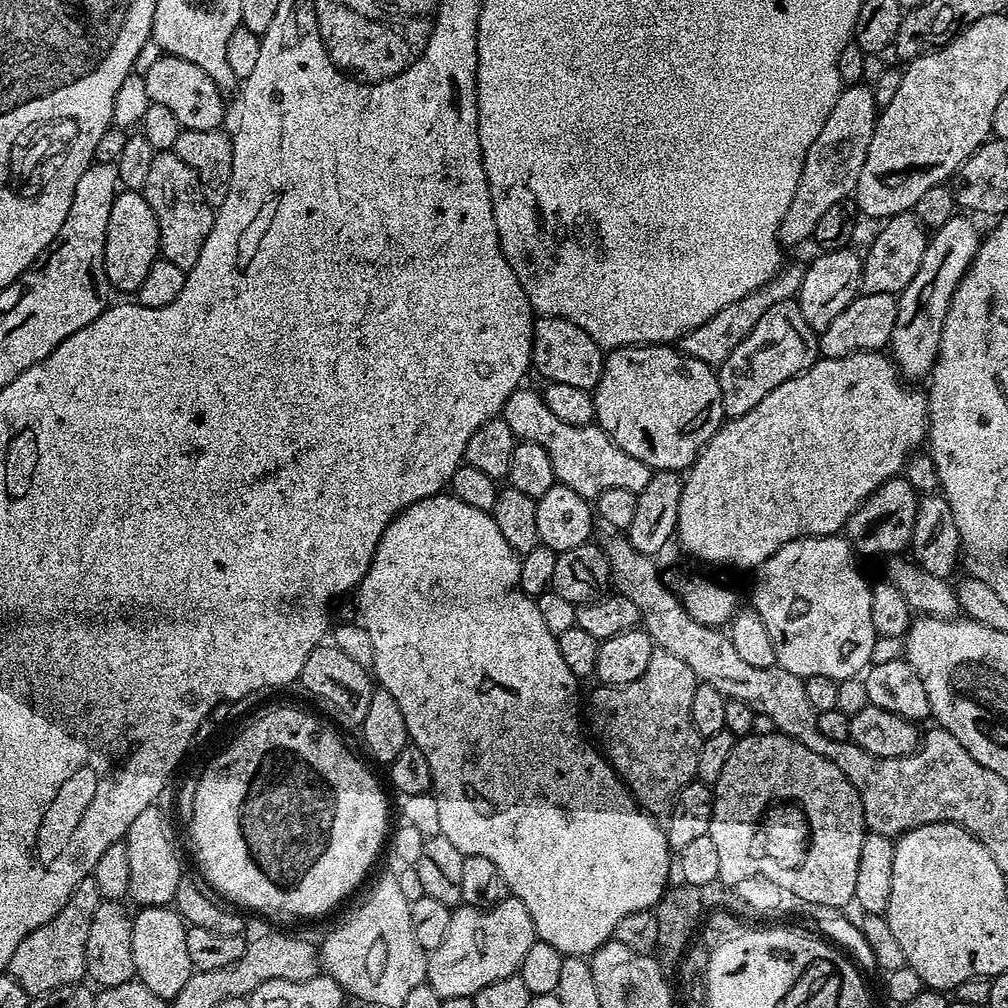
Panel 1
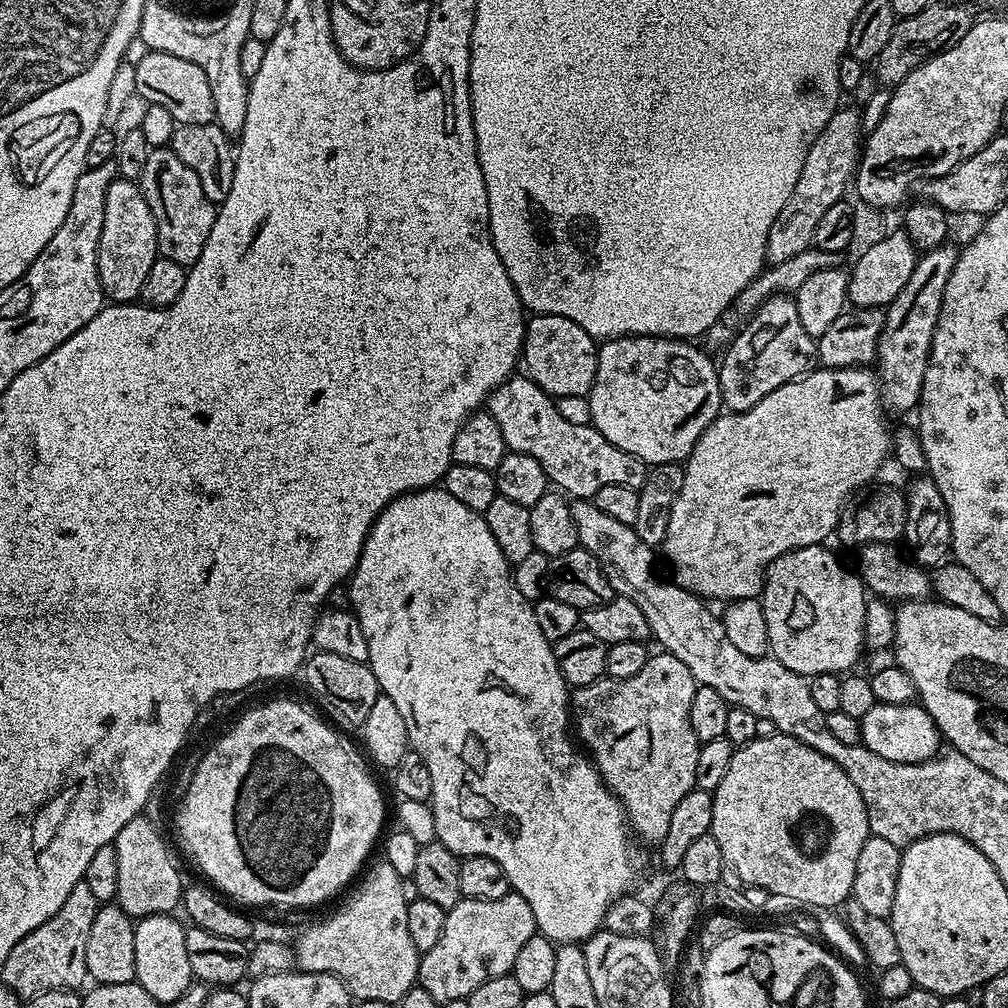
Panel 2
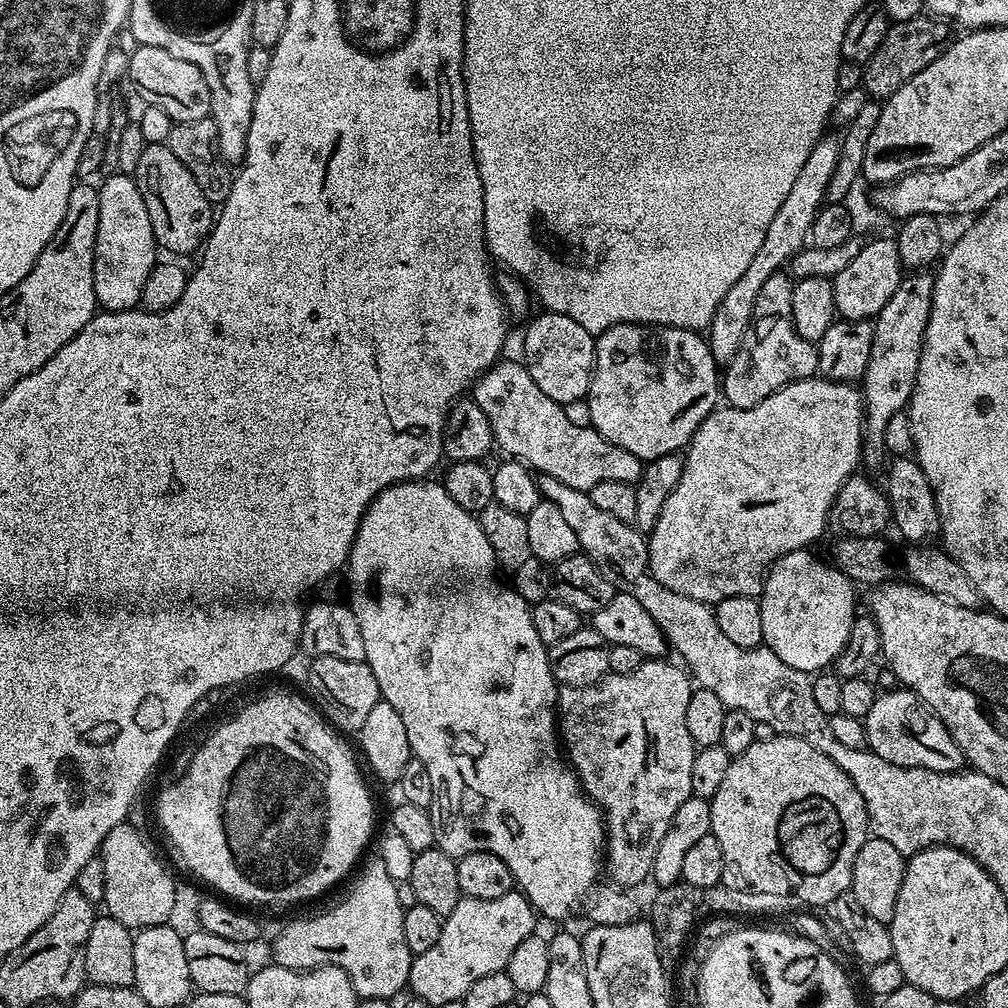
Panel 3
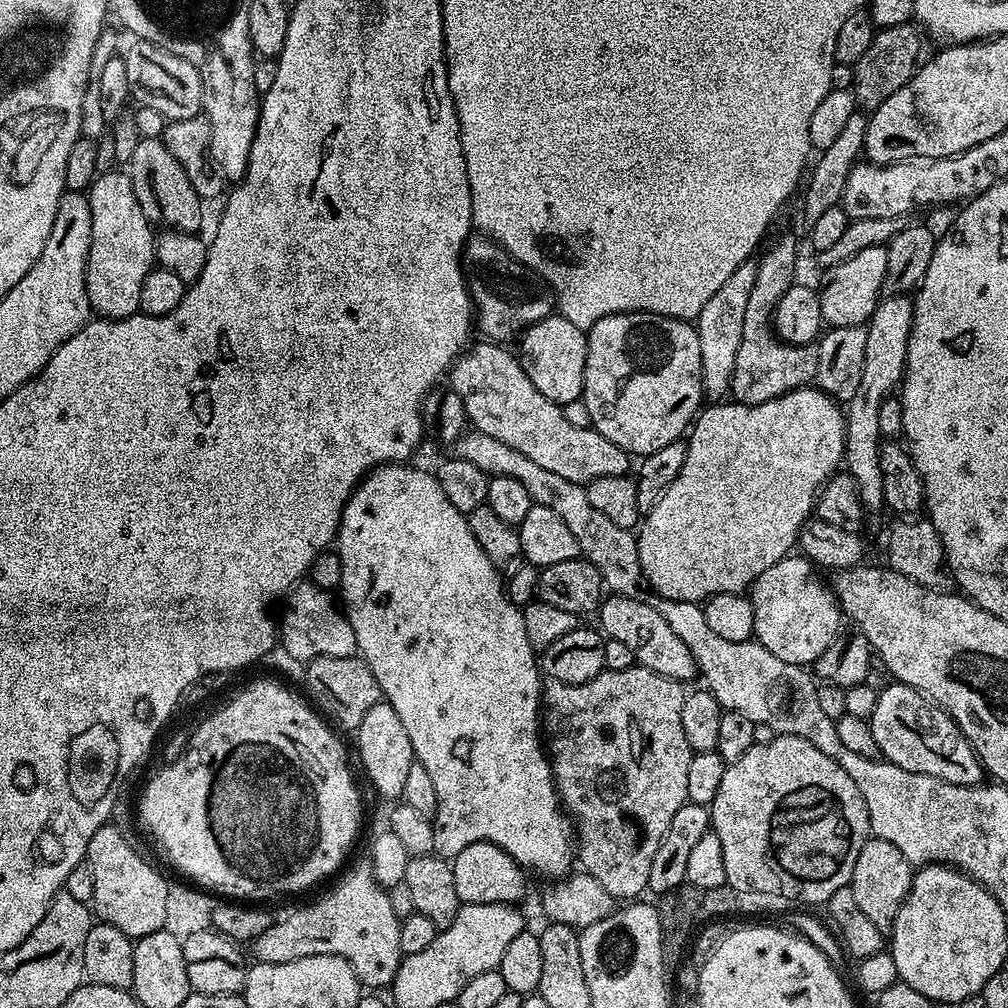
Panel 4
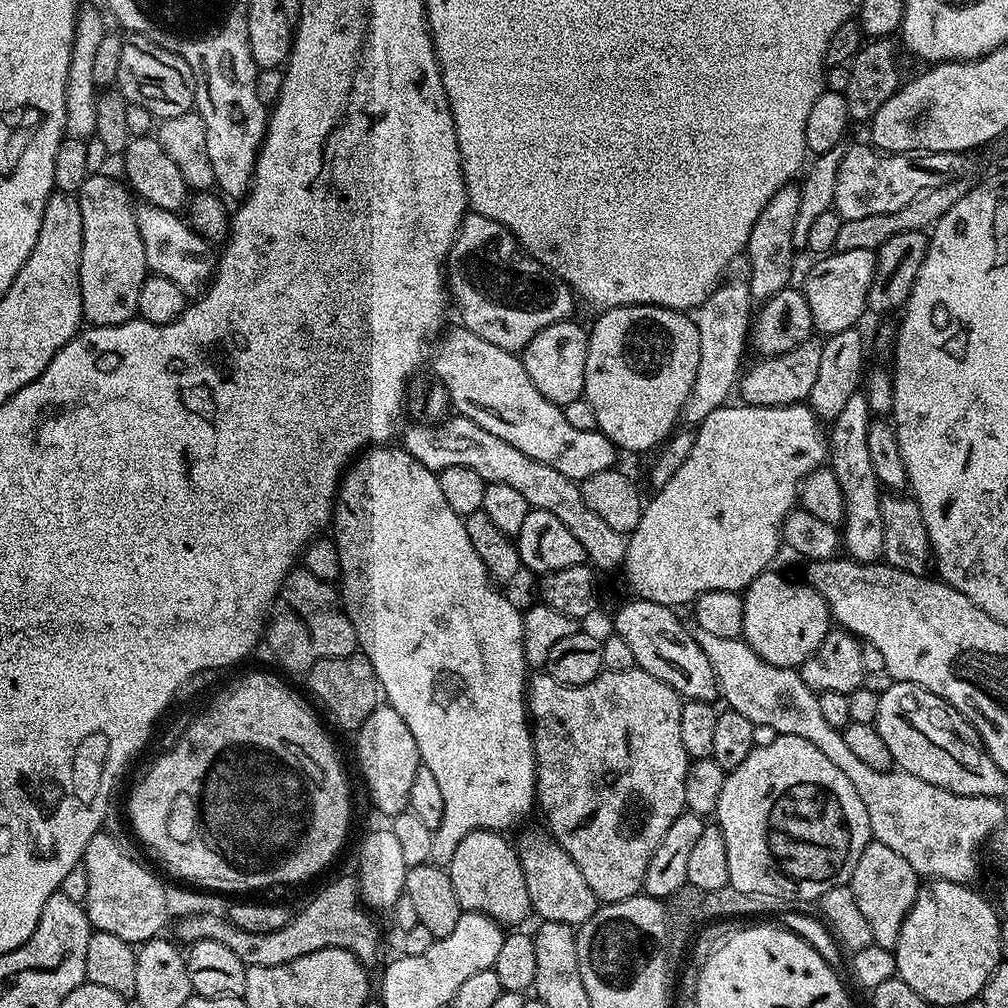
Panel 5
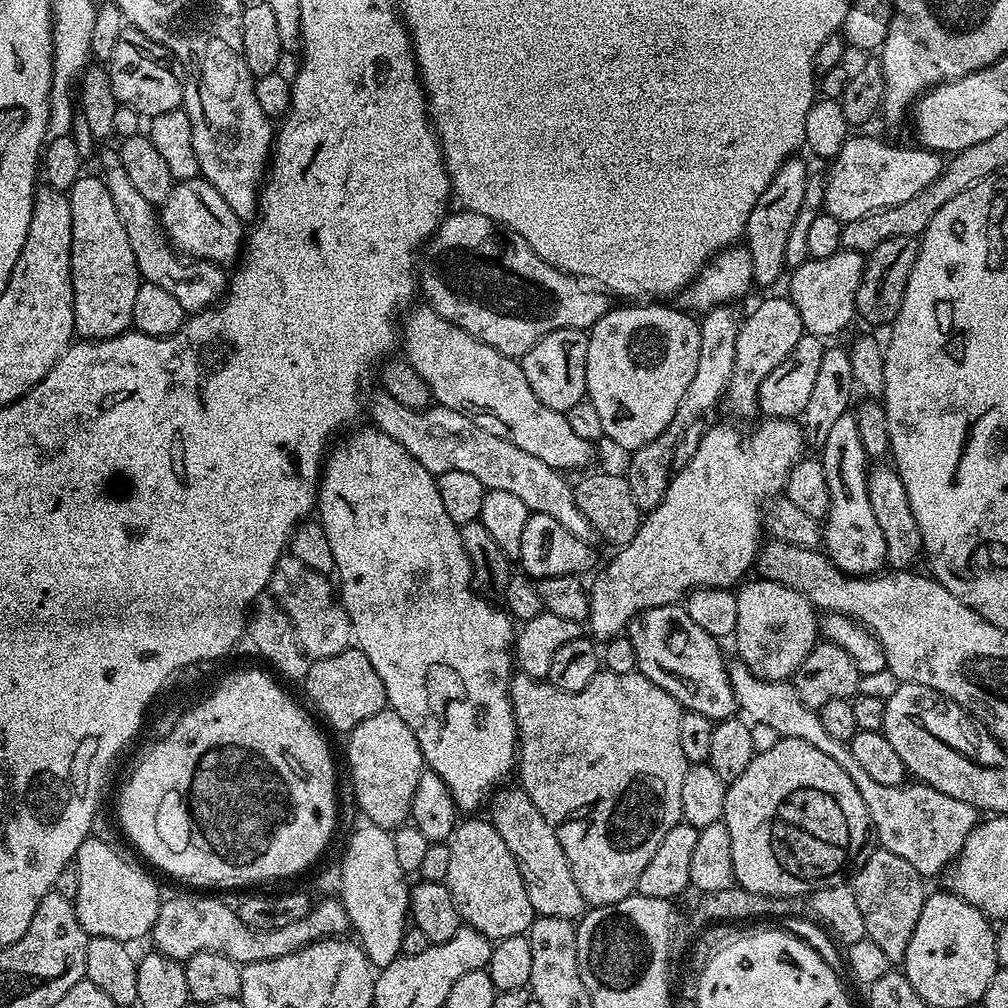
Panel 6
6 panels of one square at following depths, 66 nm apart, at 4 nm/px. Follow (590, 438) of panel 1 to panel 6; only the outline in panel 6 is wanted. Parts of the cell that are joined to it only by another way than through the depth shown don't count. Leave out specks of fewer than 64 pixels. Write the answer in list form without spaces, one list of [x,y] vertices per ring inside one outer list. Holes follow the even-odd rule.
[[[431,306],[423,307],[414,309],[412,317],[402,324],[403,355],[408,364],[418,370],[418,374],[432,391],[433,401],[439,407],[458,410],[458,414],[470,418],[470,422],[478,422],[482,430],[490,430],[490,434],[506,438],[506,442],[518,446],[518,450],[526,450],[526,454],[534,454],[534,458],[542,458],[542,462],[546,462],[546,466],[551,468],[584,468],[591,462],[595,448],[593,441],[574,434],[565,413],[550,410],[550,406],[542,406],[542,402],[538,402],[534,390],[530,390],[530,382],[526,382],[526,374],[513,357],[494,350],[494,346],[486,346],[486,342],[474,338],[466,330],[453,327],[447,322],[442,323]]]

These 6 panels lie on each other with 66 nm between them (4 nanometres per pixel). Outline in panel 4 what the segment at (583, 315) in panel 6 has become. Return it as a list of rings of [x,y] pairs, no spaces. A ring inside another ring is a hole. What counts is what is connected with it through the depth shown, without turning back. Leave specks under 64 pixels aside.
[[[473,234],[464,245],[462,257],[468,290],[472,293],[474,320],[492,342],[515,341],[532,324],[553,315],[554,297],[551,288],[518,263],[510,253],[496,241],[483,234]]]

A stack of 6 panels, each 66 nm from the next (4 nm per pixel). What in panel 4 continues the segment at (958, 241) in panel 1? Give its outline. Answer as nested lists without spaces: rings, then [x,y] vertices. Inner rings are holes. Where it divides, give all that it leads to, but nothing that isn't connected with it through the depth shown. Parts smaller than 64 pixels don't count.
[[[885,295],[866,325],[866,362],[862,365],[862,382],[852,400],[846,404],[846,438],[844,459],[846,470],[860,487],[860,497],[865,513],[884,512],[886,505],[882,494],[882,462],[878,430],[878,414],[882,402],[901,387],[906,366],[906,350],[912,333],[914,300],[911,295]]]

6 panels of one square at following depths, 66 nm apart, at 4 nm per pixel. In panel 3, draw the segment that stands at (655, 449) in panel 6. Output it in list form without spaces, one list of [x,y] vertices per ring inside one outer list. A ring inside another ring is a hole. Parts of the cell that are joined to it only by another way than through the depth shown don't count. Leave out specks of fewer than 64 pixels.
[[[821,138],[812,147],[810,158],[806,158],[806,166],[802,166],[802,171],[798,174],[790,194],[786,194],[782,206],[778,206],[778,214],[774,214],[774,219],[770,221],[766,234],[762,236],[762,246],[758,246],[750,266],[742,274],[742,278],[738,278],[738,282],[734,282],[734,286],[726,290],[726,298],[722,298],[722,302],[718,302],[714,310],[714,318],[706,329],[706,339],[717,365],[727,366],[734,358],[752,321],[754,302],[758,298],[758,290],[762,290],[762,282],[766,282],[774,273],[783,269],[792,257],[809,243],[814,218],[826,203],[827,184],[839,160],[841,141],[836,138],[828,139]]]

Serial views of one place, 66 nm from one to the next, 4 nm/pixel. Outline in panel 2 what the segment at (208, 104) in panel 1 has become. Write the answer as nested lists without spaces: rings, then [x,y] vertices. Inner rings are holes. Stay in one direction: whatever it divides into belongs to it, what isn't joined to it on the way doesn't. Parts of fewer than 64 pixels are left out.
[[[165,52],[143,53],[141,60],[135,61],[137,72],[136,96],[144,99],[145,105],[162,106],[174,114],[177,124],[211,124],[215,121],[214,94],[202,66],[186,62],[186,58],[174,58],[174,54]]]

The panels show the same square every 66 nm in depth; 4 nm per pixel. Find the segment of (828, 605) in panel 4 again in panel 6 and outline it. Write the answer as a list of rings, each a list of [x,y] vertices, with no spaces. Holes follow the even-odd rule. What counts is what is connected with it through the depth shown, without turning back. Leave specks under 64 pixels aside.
[[[748,578],[735,589],[738,622],[734,633],[736,653],[758,678],[783,680],[795,677],[806,654],[818,643],[818,615],[808,597],[773,580]]]

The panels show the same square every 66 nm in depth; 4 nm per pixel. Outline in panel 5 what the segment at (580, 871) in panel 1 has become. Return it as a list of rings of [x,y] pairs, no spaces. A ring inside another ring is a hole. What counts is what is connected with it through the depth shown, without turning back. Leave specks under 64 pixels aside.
[[[373,446],[361,452],[348,465],[348,471],[340,478],[339,503],[335,505],[331,523],[331,527],[336,528],[334,539],[338,546],[338,558],[342,562],[338,591],[342,597],[344,612],[354,626],[359,651],[368,659],[370,666],[374,666],[374,674],[378,674],[378,682],[382,682],[387,707],[398,710],[402,722],[406,722],[410,734],[414,734],[414,742],[418,742],[421,765],[430,770],[430,774],[434,774],[435,781],[438,782],[442,793],[444,814],[442,822],[432,832],[430,854],[427,859],[435,865],[446,866],[454,858],[454,850],[458,850],[458,842],[462,842],[466,834],[474,834],[474,830],[507,833],[509,831],[507,828],[522,823],[524,815],[531,808],[537,807],[536,755],[532,745],[532,730],[526,699],[530,666],[524,657],[524,618],[521,609],[510,606],[510,602],[502,595],[501,589],[488,575],[482,558],[478,558],[478,550],[474,550],[474,542],[470,542],[470,534],[466,534],[464,517],[454,514],[454,509],[446,503],[439,475],[422,466],[422,462],[413,458],[403,446],[392,447]]]

